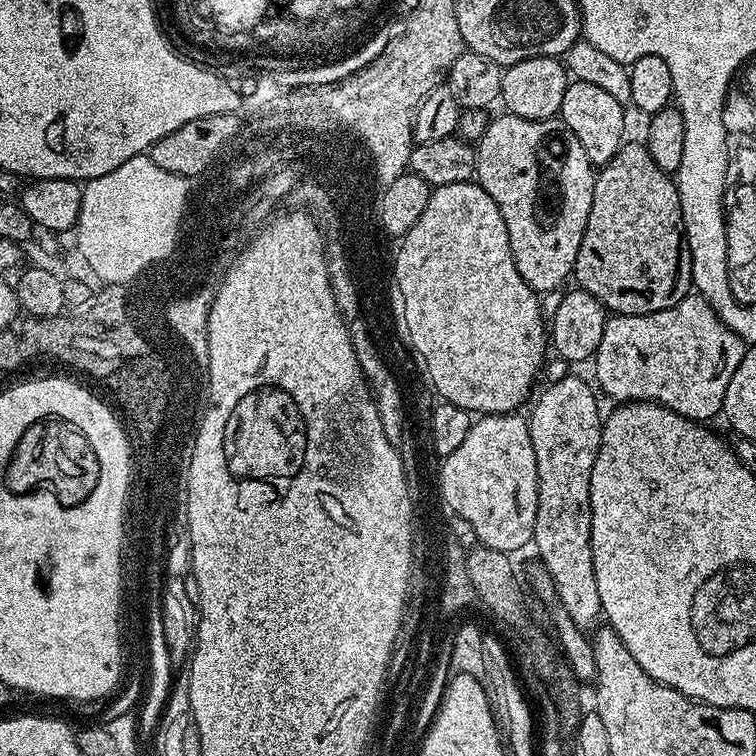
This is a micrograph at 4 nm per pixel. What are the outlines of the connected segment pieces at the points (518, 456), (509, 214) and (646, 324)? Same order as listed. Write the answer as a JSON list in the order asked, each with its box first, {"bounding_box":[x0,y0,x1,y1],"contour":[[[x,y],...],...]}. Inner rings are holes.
[{"bounding_box":[440,414,538,554],"contour":[[[484,414],[471,425],[462,446],[440,464],[444,471],[441,500],[449,513],[474,526],[477,541],[494,550],[516,554],[519,548],[529,547],[534,534],[534,518],[538,514],[538,466],[534,462],[534,445],[530,442],[528,422],[520,414]]]},{"bounding_box":[475,114,596,294],"contour":[[[511,114],[489,119],[486,134],[475,145],[475,183],[480,185],[498,206],[502,222],[506,222],[506,234],[510,238],[510,250],[518,274],[538,294],[560,288],[563,280],[573,275],[572,267],[578,258],[578,246],[590,218],[590,202],[594,198],[596,172],[582,150],[582,142],[572,136],[559,119],[527,120]]]},{"bounding_box":[594,294,746,422],"contour":[[[689,294],[682,298],[682,302],[654,314],[613,315],[608,319],[602,342],[598,342],[594,357],[595,383],[598,388],[600,383],[599,391],[604,391],[612,402],[650,400],[682,414],[688,420],[708,422],[711,416],[721,415],[726,386],[730,386],[730,378],[734,378],[734,370],[738,370],[738,362],[742,362],[745,347],[746,341],[734,330],[730,330],[722,318],[718,318],[716,311],[704,301],[703,296]]]}]

